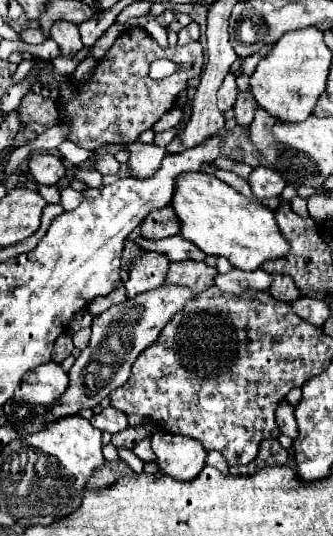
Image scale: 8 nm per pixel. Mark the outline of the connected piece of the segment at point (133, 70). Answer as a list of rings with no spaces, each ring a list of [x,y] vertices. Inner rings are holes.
[[[143,28],[125,30],[115,44],[107,50],[107,54],[99,60],[91,80],[77,90],[71,88],[71,80],[67,76],[53,76],[51,66],[47,66],[39,80],[45,88],[53,88],[61,82],[61,98],[59,98],[59,122],[67,122],[71,126],[69,140],[79,144],[85,150],[95,150],[103,144],[131,144],[139,138],[141,132],[149,130],[167,110],[175,106],[175,100],[181,90],[187,88],[187,80],[199,76],[203,68],[203,48],[199,42],[187,46],[167,46],[161,48],[151,34]],[[147,40],[147,42],[139,42]],[[157,58],[173,60],[175,64],[191,64],[187,70],[179,70],[169,78],[151,80],[149,64]]]

